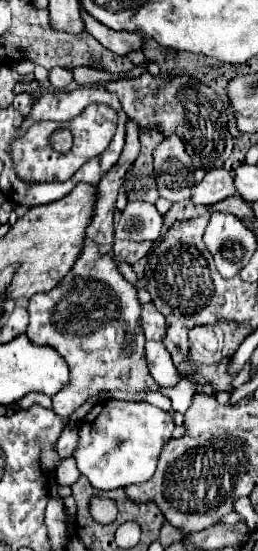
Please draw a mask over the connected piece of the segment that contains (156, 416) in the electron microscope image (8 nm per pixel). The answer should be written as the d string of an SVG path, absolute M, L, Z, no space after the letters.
M102 401L80 421L80 441L74 451L78 471L104 491L144 483L154 475L160 449L170 441L172 431L172 415L150 403Z

